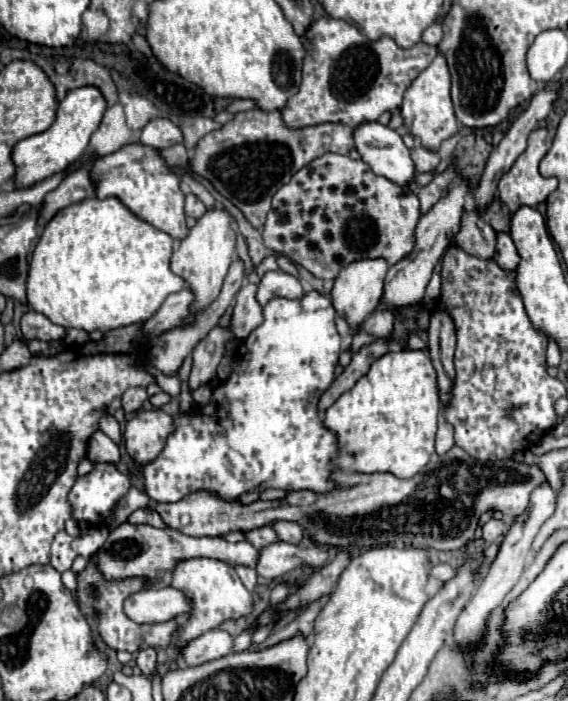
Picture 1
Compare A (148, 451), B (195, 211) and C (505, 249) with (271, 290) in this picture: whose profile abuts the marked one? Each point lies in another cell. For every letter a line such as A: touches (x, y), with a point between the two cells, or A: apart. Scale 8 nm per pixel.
A: apart
B: apart
C: apart

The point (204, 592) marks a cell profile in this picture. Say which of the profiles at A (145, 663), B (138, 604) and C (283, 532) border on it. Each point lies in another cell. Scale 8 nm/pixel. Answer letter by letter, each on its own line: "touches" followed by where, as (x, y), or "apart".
A: touches (156, 658)
B: touches (183, 594)
C: apart

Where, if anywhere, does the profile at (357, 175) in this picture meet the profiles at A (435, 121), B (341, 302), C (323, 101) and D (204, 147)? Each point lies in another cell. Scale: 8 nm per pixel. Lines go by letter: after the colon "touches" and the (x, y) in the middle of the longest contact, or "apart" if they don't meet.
A: apart
B: touches (361, 260)
C: apart
D: touches (294, 174)

